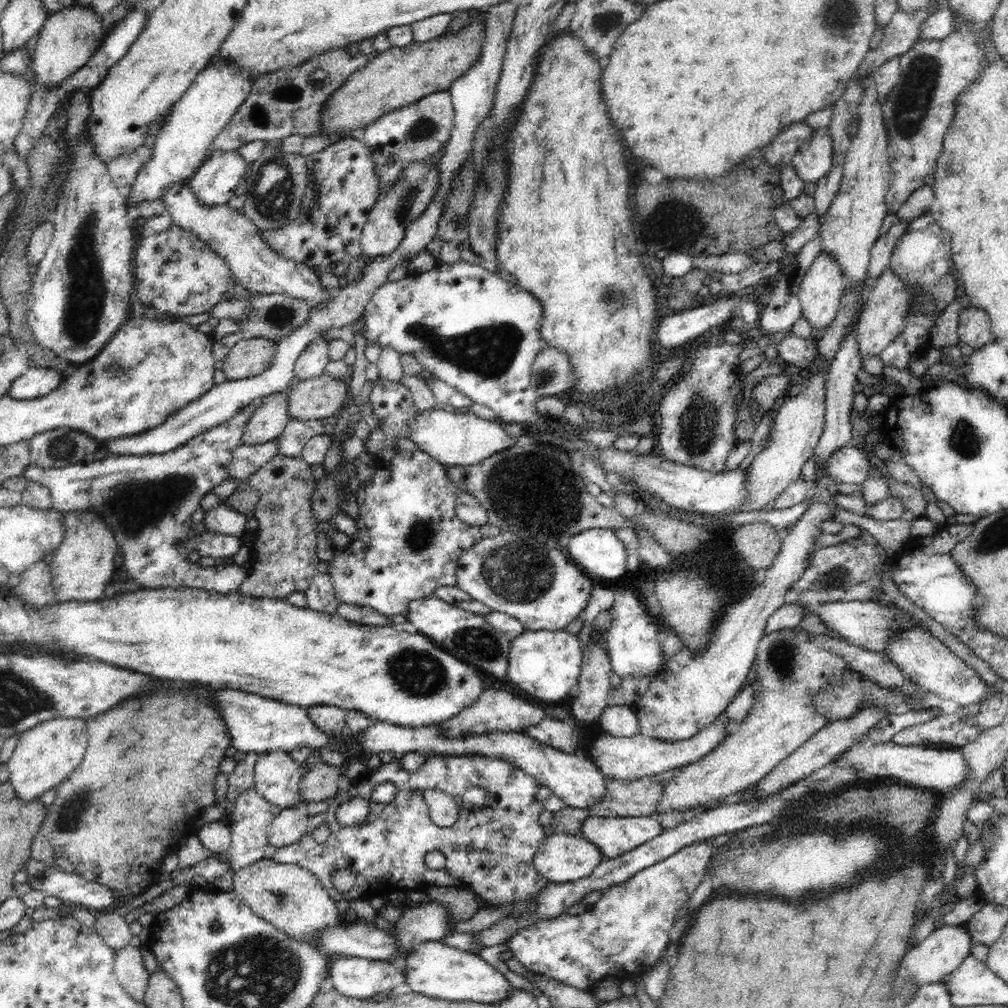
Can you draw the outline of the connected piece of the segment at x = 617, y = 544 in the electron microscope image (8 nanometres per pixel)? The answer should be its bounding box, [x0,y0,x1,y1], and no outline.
[565,528,629,580]

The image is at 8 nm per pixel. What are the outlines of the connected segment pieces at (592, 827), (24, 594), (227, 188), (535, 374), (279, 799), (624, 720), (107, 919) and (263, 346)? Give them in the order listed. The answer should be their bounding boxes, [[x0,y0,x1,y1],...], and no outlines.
[[581,815,664,859],[12,560,53,608],[189,150,248,206],[531,347,576,396],[254,750,307,810],[598,706,640,737],[95,912,132,951],[221,338,277,380]]

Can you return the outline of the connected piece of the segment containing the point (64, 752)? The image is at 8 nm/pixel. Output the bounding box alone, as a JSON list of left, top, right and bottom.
[7,719,88,802]

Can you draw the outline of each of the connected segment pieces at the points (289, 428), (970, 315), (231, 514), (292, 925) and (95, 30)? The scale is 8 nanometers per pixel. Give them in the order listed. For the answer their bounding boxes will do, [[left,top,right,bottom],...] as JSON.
[[275,419,324,457],[958,304,991,351],[203,502,246,536],[233,859,342,943],[30,3,107,90]]

